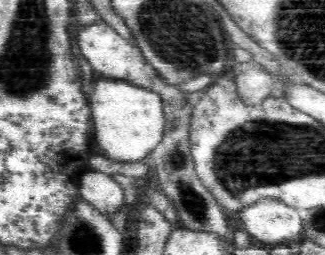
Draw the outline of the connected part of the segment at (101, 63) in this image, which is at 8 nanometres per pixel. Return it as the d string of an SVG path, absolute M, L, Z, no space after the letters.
M105 21L79 27L76 38L78 55L83 55L83 58L87 59L87 62L95 68L95 72L99 72L100 78L123 80L146 90L151 88L151 80L156 75L154 69L147 63L135 44L131 44L115 32L114 28L107 26Z

